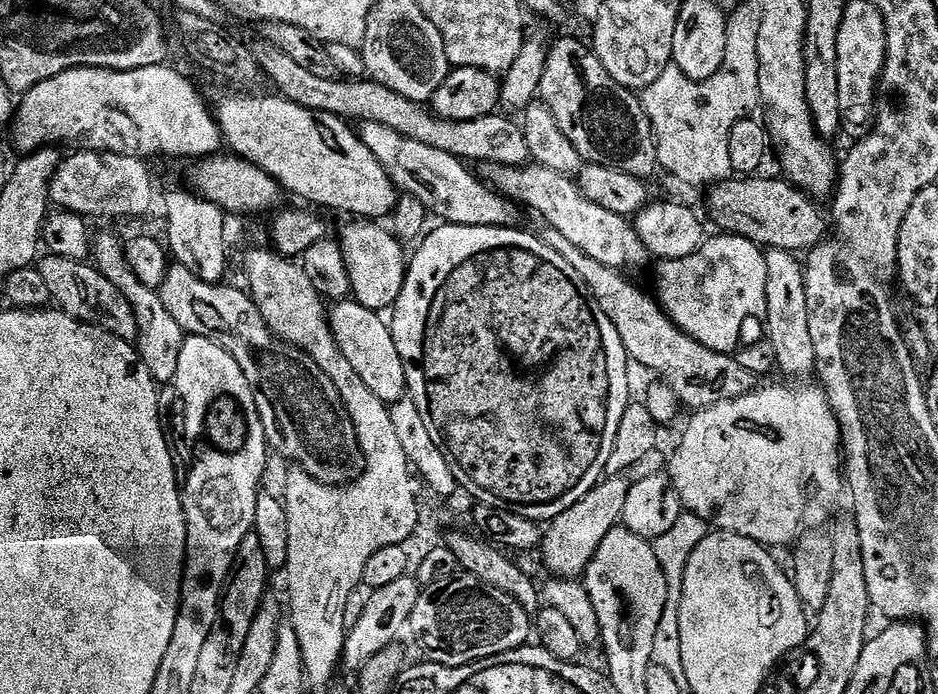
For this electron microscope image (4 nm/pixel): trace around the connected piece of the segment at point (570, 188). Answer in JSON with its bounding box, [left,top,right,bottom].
[483,162,646,270]

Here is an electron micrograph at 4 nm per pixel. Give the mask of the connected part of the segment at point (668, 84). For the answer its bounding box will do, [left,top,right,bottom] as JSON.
[643,36,760,186]

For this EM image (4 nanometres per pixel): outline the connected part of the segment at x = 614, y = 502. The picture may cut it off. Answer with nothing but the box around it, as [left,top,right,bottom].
[538,475,630,578]

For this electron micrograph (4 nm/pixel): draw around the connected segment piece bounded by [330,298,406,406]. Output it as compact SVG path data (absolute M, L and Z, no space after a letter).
M347 298L341 304L330 308L330 333L346 364L374 395L392 406L395 400L404 400L406 385L402 364L396 354L392 334L387 323L379 320L377 313L370 308L357 304L355 299Z

